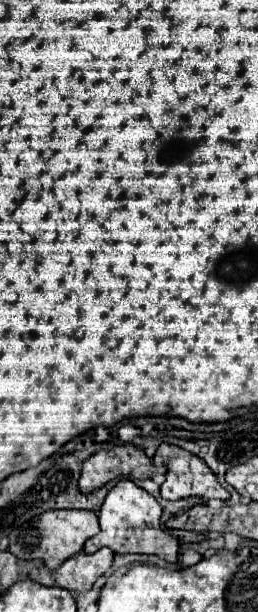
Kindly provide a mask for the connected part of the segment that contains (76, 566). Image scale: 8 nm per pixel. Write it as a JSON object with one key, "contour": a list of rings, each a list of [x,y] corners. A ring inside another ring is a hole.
{"contour":[[[102,548],[96,554],[76,554],[68,558],[56,572],[48,568],[38,568],[30,572],[30,578],[42,586],[56,586],[68,592],[88,592],[92,584],[108,572],[112,566],[114,552]]]}

